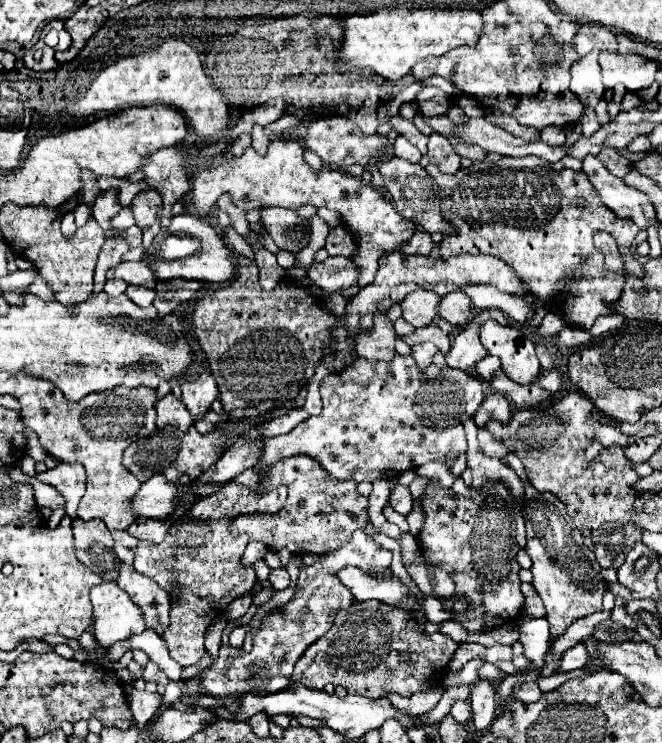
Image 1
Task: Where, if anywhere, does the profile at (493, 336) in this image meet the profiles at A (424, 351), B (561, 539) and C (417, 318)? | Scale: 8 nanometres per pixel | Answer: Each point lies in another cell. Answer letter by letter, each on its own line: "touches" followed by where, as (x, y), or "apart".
A: apart
B: apart
C: apart

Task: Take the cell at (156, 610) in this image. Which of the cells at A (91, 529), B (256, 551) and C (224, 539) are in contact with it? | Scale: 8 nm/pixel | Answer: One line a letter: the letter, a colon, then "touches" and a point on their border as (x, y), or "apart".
A: touches (119, 572)
B: apart
C: touches (150, 578)

